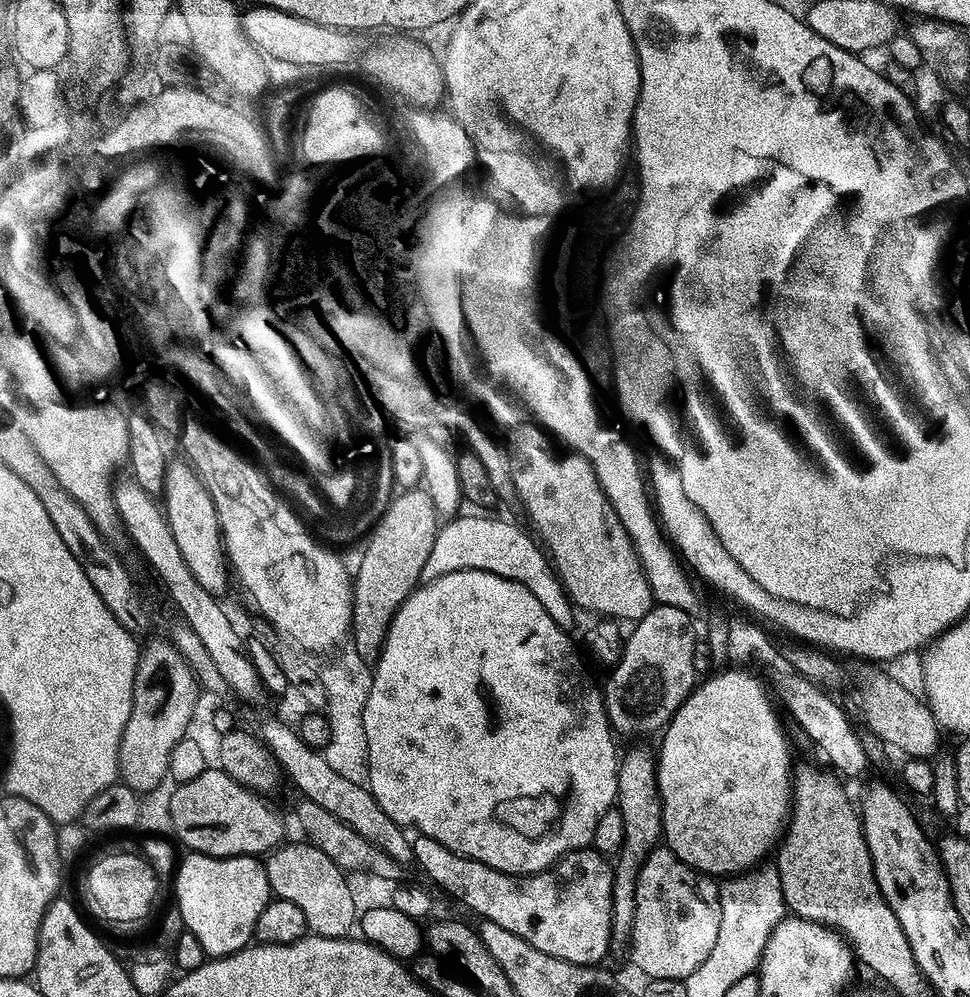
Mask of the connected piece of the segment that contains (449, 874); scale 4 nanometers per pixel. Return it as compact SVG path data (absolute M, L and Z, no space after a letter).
M417 835L411 843L415 867L420 867L442 891L449 892L456 900L461 900L470 911L477 912L477 917L489 920L490 922L498 922L498 926L502 926L505 930L510 930L510 934L518 934L518 938L530 942L530 946L534 946L534 950L542 950L542 954L550 954L554 958L562 958L571 964L596 966L601 963L600 959L607 954L608 948L610 949L612 944L612 878L614 868L611 863L607 864L598 853L592 852L593 850L567 852L561 860L556 861L551 870L533 872L531 874L513 874L510 872L499 872L496 868L490 867L489 864L471 860L468 856L457 856L455 852L452 852L446 846L442 846L442 842L438 842L429 836Z

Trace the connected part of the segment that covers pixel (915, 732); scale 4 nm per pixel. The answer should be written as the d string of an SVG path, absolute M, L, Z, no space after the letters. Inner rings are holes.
M857 661L850 670L855 682L865 691L861 694L860 708L864 711L863 722L866 728L893 744L901 744L904 747L905 757L908 758L932 758L937 755L940 748L940 735L942 729L932 713L931 708L920 697L905 690L889 678L885 669L878 667L869 661ZM933 755L933 756L932 756Z

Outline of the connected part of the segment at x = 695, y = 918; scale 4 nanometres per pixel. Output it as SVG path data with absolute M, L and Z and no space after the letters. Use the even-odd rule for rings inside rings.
M666 846L653 848L644 859L644 865L636 879L636 909L632 927L632 960L640 972L645 972L648 980L676 979L685 980L702 962L706 954L714 950L714 941L718 938L718 922L722 922L720 905L720 884L713 877L705 876L695 868L686 866Z

